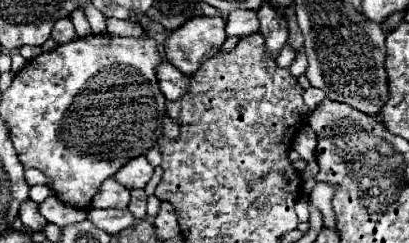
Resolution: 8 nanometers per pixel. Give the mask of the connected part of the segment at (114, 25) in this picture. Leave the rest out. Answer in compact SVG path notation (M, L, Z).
M108 18L106 20L106 26L108 26L108 32L112 36L144 36L144 28L140 24L134 24L130 20L116 20L116 18Z

